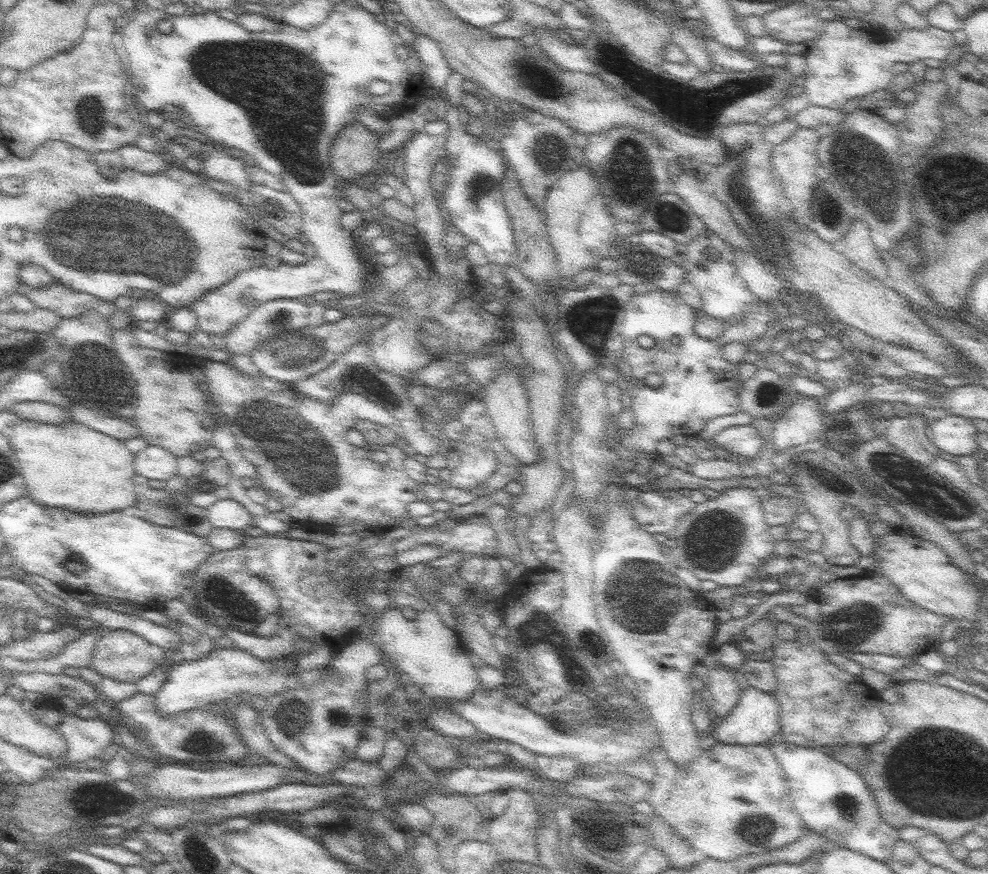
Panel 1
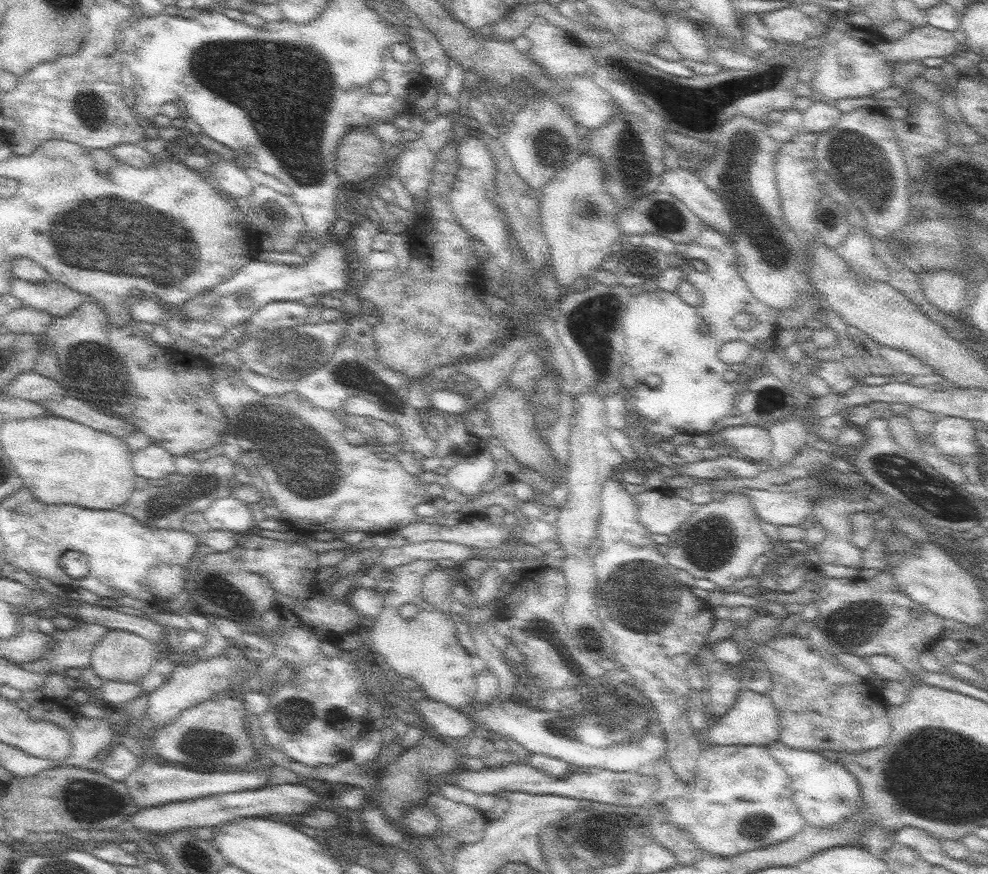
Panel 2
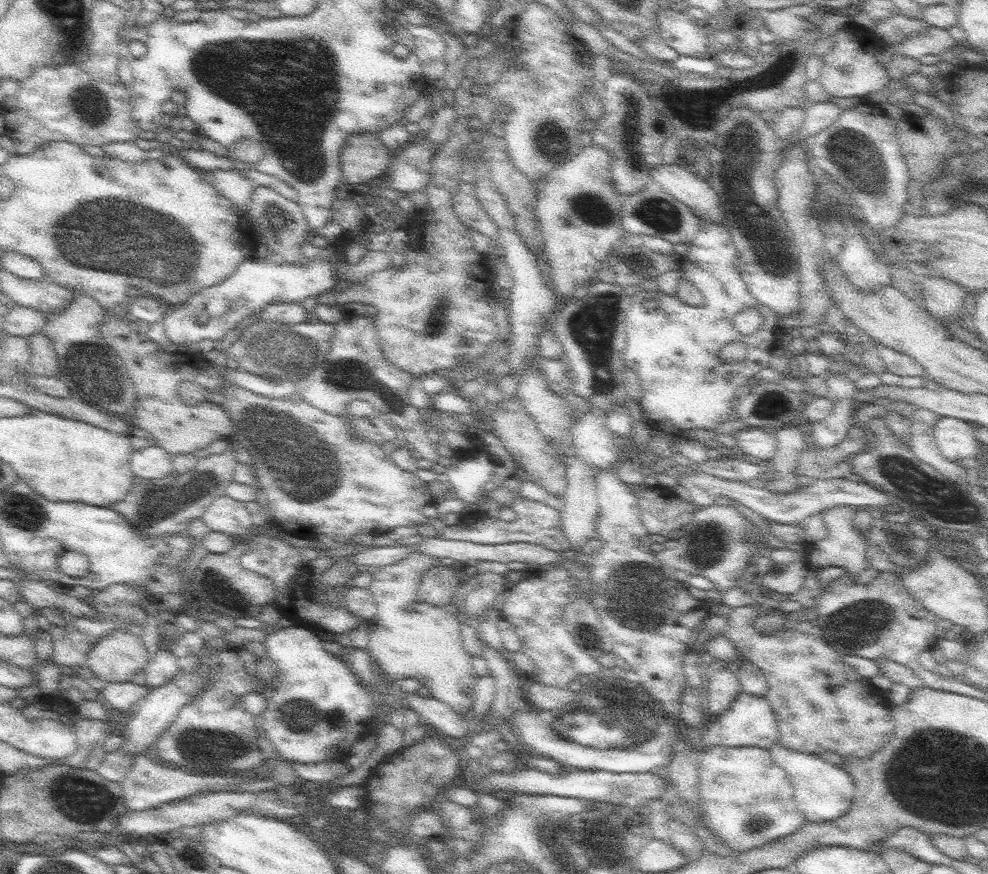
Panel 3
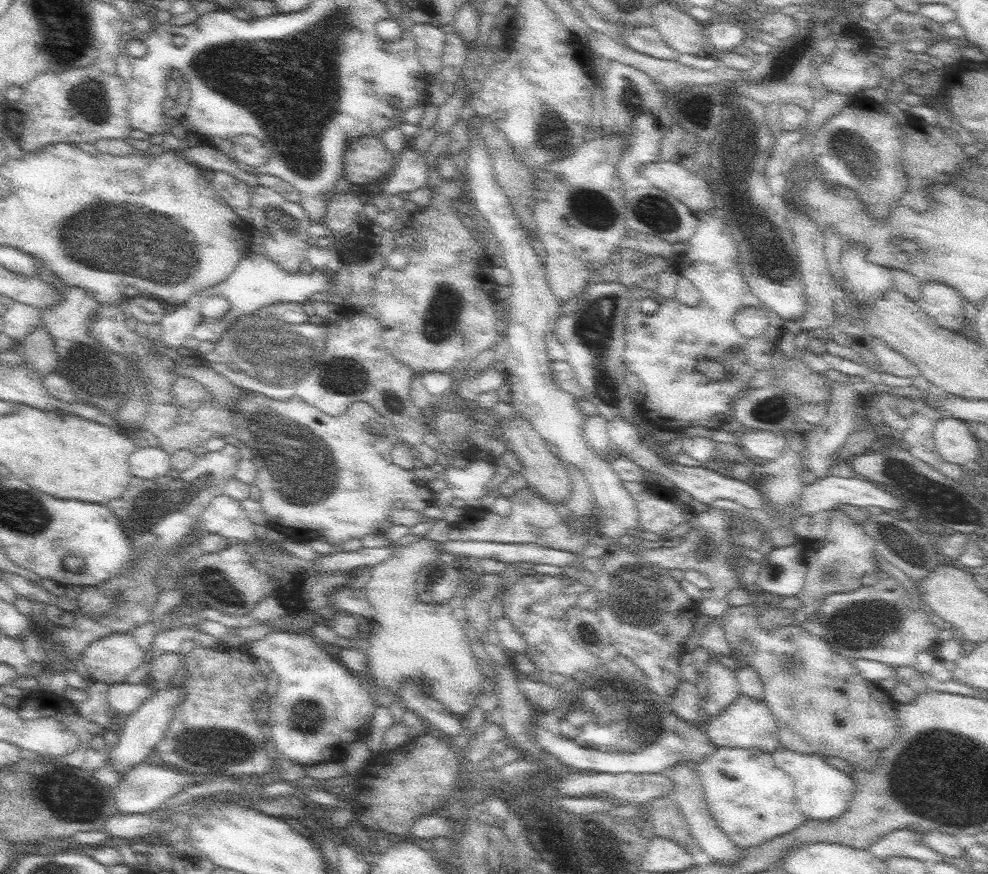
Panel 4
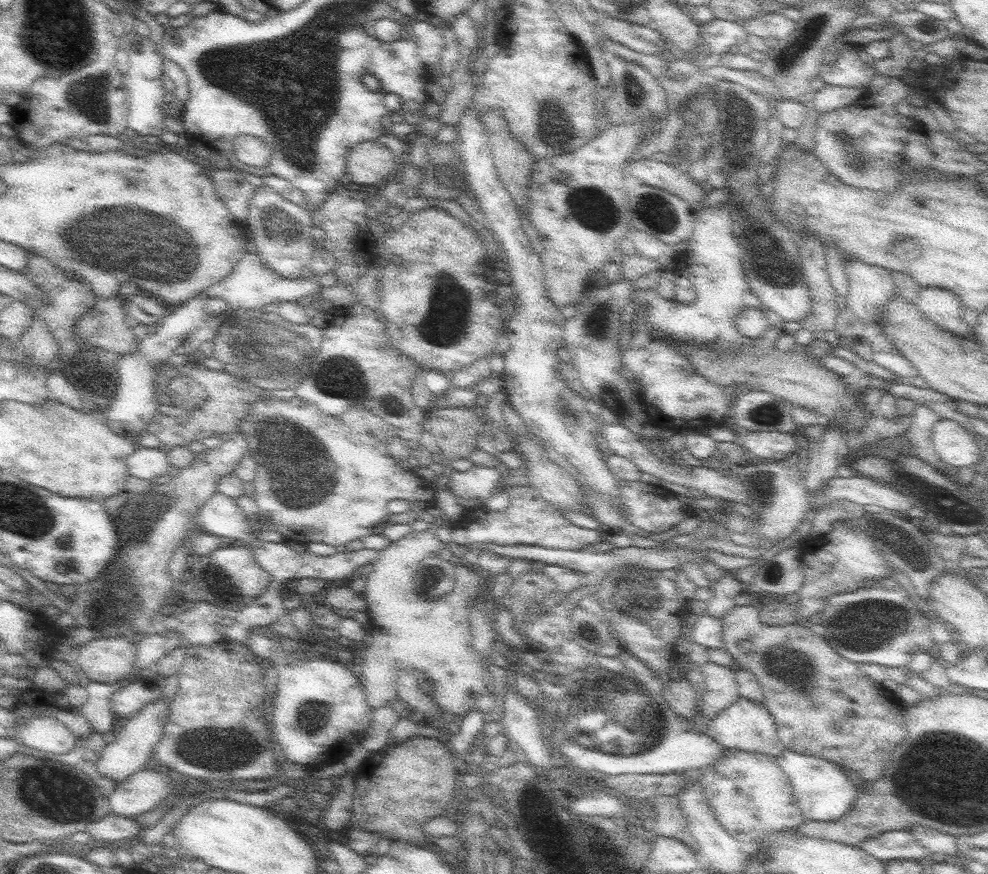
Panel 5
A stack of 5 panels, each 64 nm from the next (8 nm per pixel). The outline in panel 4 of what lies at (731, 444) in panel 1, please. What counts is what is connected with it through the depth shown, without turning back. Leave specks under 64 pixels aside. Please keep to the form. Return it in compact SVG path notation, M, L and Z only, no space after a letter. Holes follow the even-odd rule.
M745 430L739 436L739 446L745 454L753 454L755 458L775 460L781 456L783 448L787 448L787 434L771 430Z

